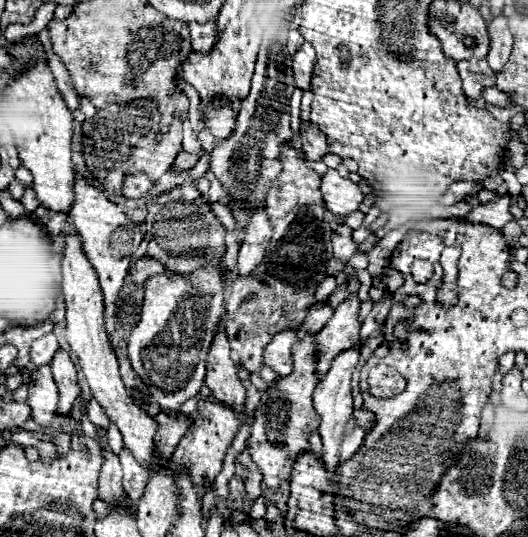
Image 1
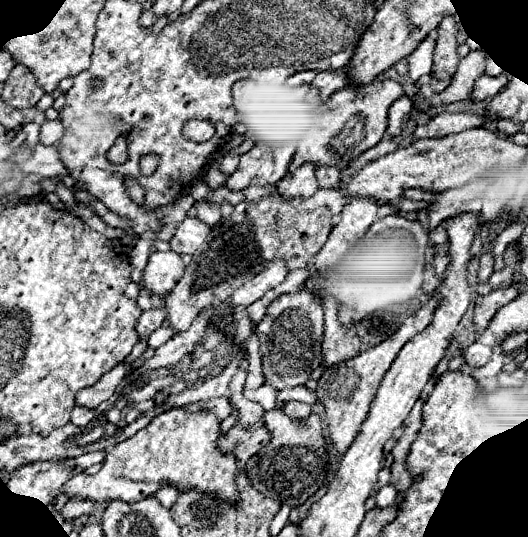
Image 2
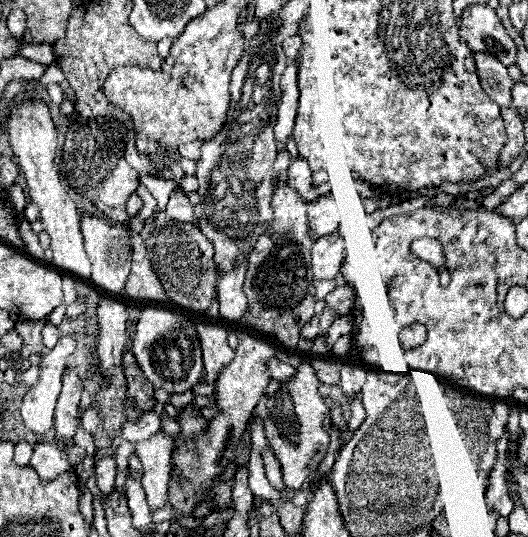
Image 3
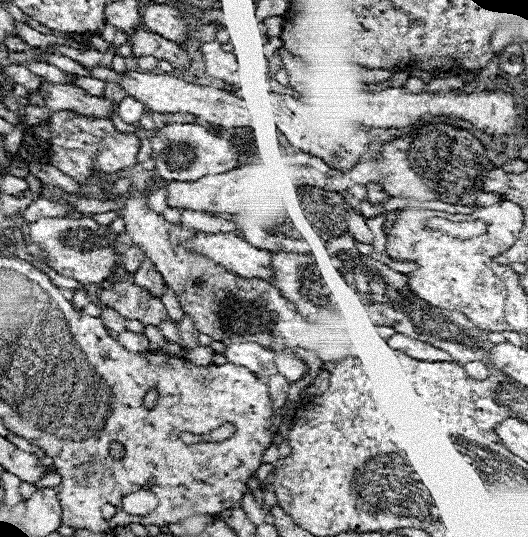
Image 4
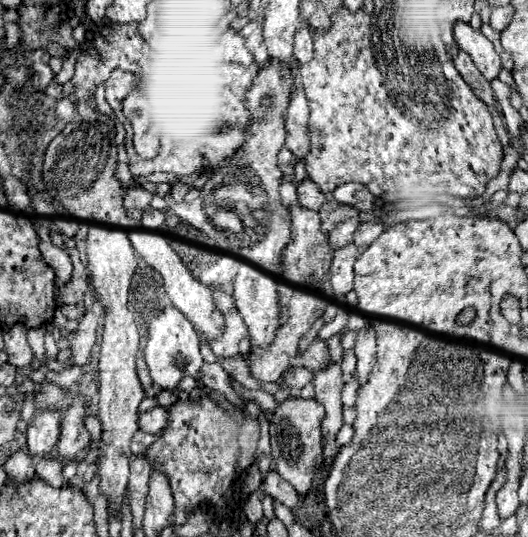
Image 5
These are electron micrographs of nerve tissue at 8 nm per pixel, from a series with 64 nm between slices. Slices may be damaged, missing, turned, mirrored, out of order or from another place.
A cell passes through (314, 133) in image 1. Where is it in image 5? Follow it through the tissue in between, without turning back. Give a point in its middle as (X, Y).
(311, 199)

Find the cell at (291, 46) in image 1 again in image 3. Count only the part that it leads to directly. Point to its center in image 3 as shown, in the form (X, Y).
(293, 44)

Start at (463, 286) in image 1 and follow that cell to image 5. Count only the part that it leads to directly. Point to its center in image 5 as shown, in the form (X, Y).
(418, 277)

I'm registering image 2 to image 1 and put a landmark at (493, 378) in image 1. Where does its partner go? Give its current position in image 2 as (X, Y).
(170, 26)

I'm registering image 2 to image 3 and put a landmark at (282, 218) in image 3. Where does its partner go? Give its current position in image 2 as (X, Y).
(197, 293)

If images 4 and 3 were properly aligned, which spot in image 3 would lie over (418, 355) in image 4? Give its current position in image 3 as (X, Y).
(292, 111)

